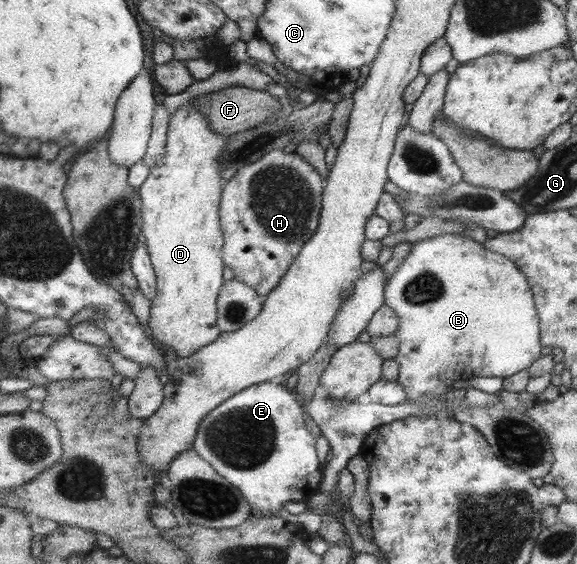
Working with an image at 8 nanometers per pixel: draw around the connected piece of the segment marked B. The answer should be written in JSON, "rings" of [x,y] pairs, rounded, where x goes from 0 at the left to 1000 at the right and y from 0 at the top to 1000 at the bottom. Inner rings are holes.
{"rings":[[[768,415],[719,429],[711,449],[702,456],[702,461],[671,495],[666,509],[666,537],[692,564],[692,576],[683,590],[685,601],[692,605],[692,617],[688,617],[688,629],[685,629],[683,637],[692,647],[686,676],[698,686],[704,707],[768,704],[769,709],[775,709],[780,706],[782,697],[778,683],[789,679],[789,676],[795,676],[795,672],[809,674],[818,668],[882,668],[891,661],[901,660],[905,654],[913,656],[936,633],[936,583],[931,583],[931,576],[936,576],[936,573],[931,573],[932,557],[927,555],[929,543],[924,537],[922,514],[917,512],[917,504],[910,496],[910,489],[906,489],[899,475],[882,463],[882,459],[861,449],[847,447],[834,433],[811,424],[806,417]]]}

